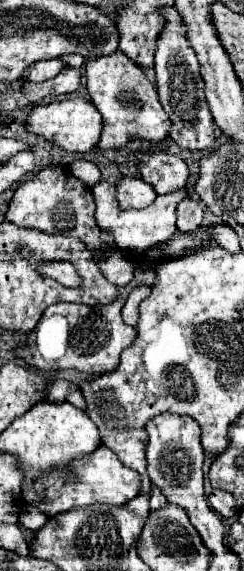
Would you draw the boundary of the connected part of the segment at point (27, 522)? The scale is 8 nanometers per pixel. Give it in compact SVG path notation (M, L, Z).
M24 506L22 514L20 514L20 524L22 524L24 528L32 530L32 532L40 530L40 528L46 524L46 520L48 520L46 514L40 512L40 510L34 508L34 506Z

